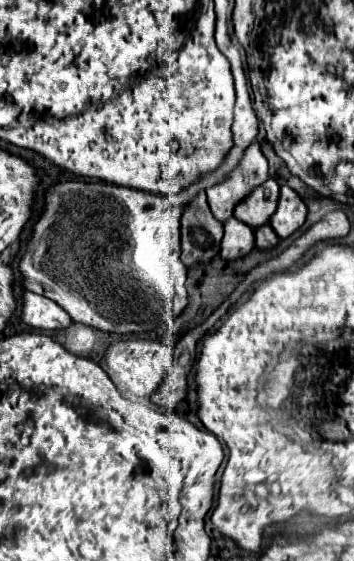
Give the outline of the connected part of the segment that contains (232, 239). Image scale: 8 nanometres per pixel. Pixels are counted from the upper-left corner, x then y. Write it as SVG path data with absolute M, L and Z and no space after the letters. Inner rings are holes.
M228 218L224 222L224 238L220 242L220 256L224 260L234 260L248 254L254 248L254 230L244 226L238 218Z

